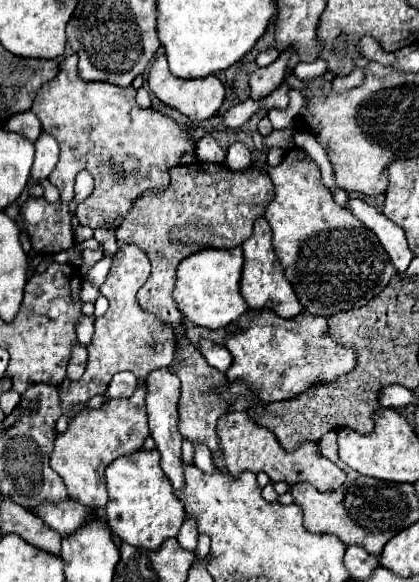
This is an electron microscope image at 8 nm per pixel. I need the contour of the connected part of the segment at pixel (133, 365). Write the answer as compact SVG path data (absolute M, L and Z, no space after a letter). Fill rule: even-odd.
M122 246L114 254L112 268L108 272L108 278L104 286L100 288L100 294L108 298L110 306L102 318L96 318L94 322L94 336L88 346L88 364L86 372L80 380L70 382L68 392L60 392L60 408L62 414L72 418L74 406L82 406L94 396L102 396L108 390L110 378L116 372L128 370L136 374L136 378L144 380L152 370L170 366L174 362L174 332L170 326L162 324L154 314L148 314L140 308L136 300L136 292L144 286L150 274L150 260L146 252L142 252L136 246Z

